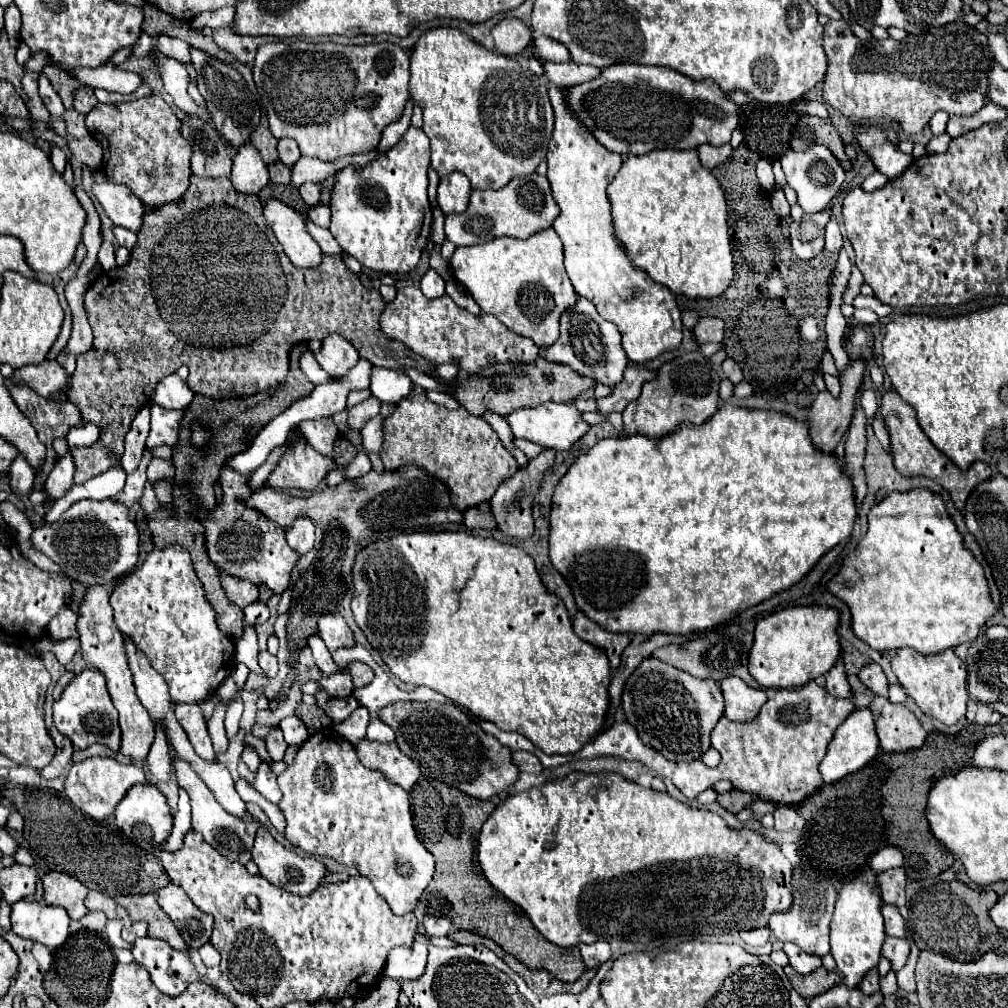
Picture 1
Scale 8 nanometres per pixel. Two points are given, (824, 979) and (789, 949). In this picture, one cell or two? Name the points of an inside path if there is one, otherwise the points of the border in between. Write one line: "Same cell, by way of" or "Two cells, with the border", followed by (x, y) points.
Two cells, with the border (790, 964), (798, 973), (800, 973), (800, 975), (807, 975), (808, 973), (812, 973), (812, 971), (816, 971), (817, 968), (820, 968), (822, 966)

